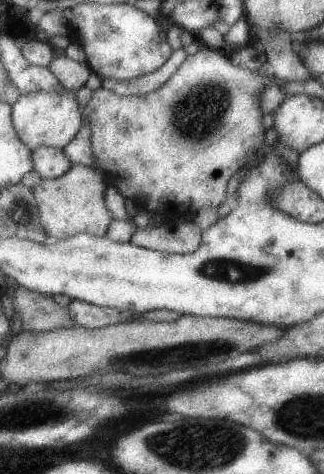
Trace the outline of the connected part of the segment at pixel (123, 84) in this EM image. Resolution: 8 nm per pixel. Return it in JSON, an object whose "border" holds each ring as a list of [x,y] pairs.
{"border":[[[180,47],[172,56],[164,62],[160,68],[143,74],[132,80],[114,80],[111,78],[101,78],[101,87],[108,89],[118,96],[140,96],[144,93],[156,90],[161,84],[164,84],[180,68],[180,64],[186,60],[187,54],[183,47]]]}

